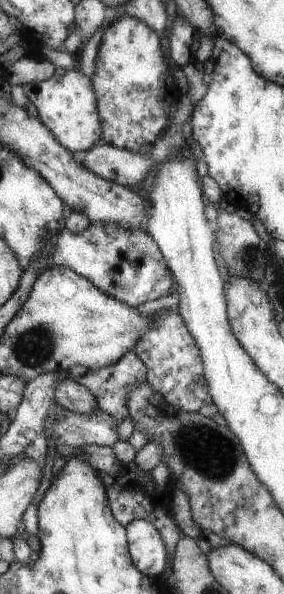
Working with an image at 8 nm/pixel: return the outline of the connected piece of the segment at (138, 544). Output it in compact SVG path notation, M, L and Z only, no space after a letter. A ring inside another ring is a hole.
M136 519L127 526L129 551L136 568L149 577L163 577L169 572L169 552L156 522Z

